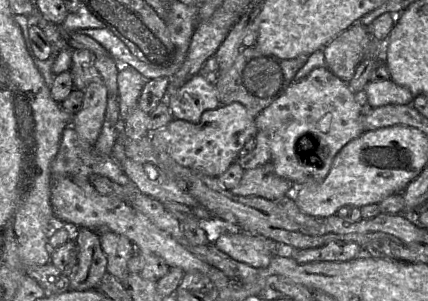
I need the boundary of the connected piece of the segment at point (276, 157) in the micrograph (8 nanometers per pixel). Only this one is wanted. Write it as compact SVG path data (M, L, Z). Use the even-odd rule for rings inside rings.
M326 66L313 69L305 78L293 82L284 94L255 117L258 131L271 133L271 163L274 173L290 180L295 188L306 181L323 181L328 175L338 152L350 141L365 132L363 115L348 83L334 75Z

